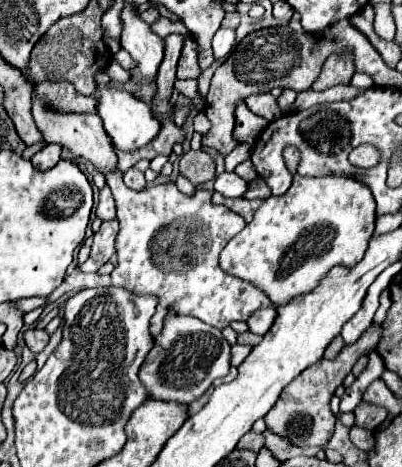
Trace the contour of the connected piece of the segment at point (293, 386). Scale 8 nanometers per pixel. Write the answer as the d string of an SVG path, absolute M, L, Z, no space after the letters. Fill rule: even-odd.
M371 326L353 346L345 346L339 356L335 360L325 360L317 362L313 366L309 366L309 370L305 370L305 374L297 376L279 396L277 404L273 406L273 410L265 416L267 428L283 438L287 438L291 444L295 446L319 446L323 448L331 434L333 434L333 426L335 426L335 416L329 408L329 400L335 392L337 386L341 386L343 378L351 372L353 364L359 360L359 356L363 356L365 352L375 350L377 342L381 338L381 326Z

